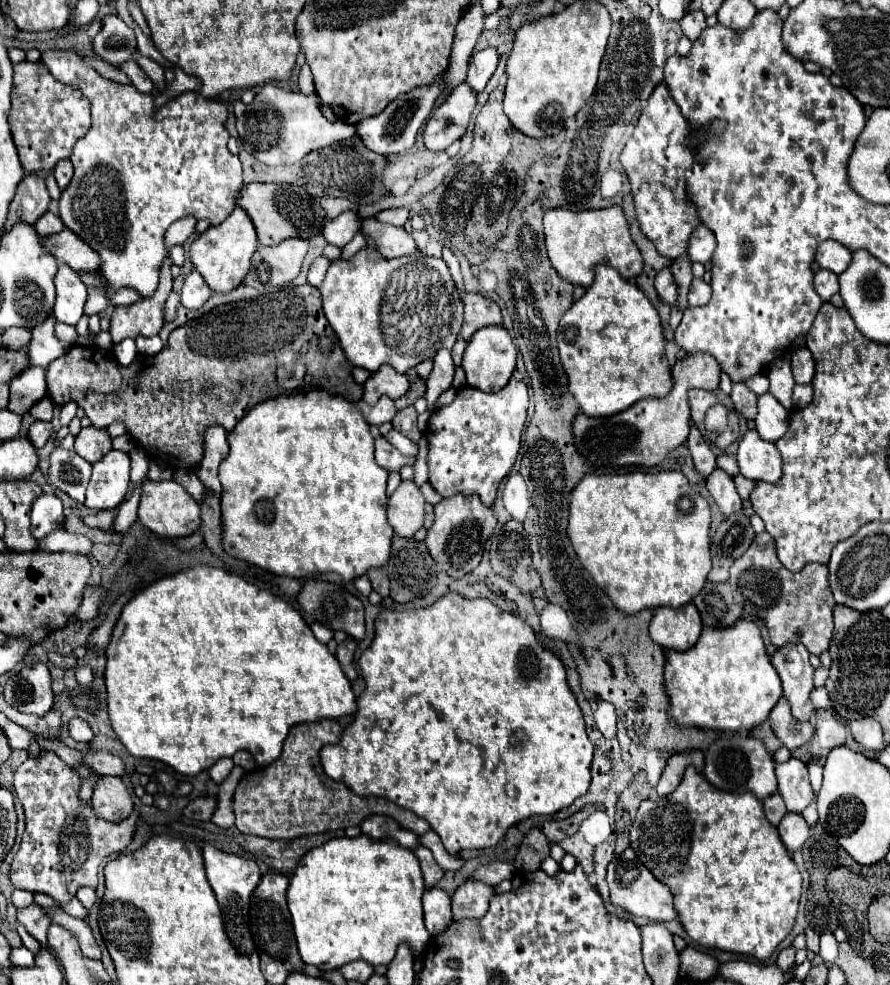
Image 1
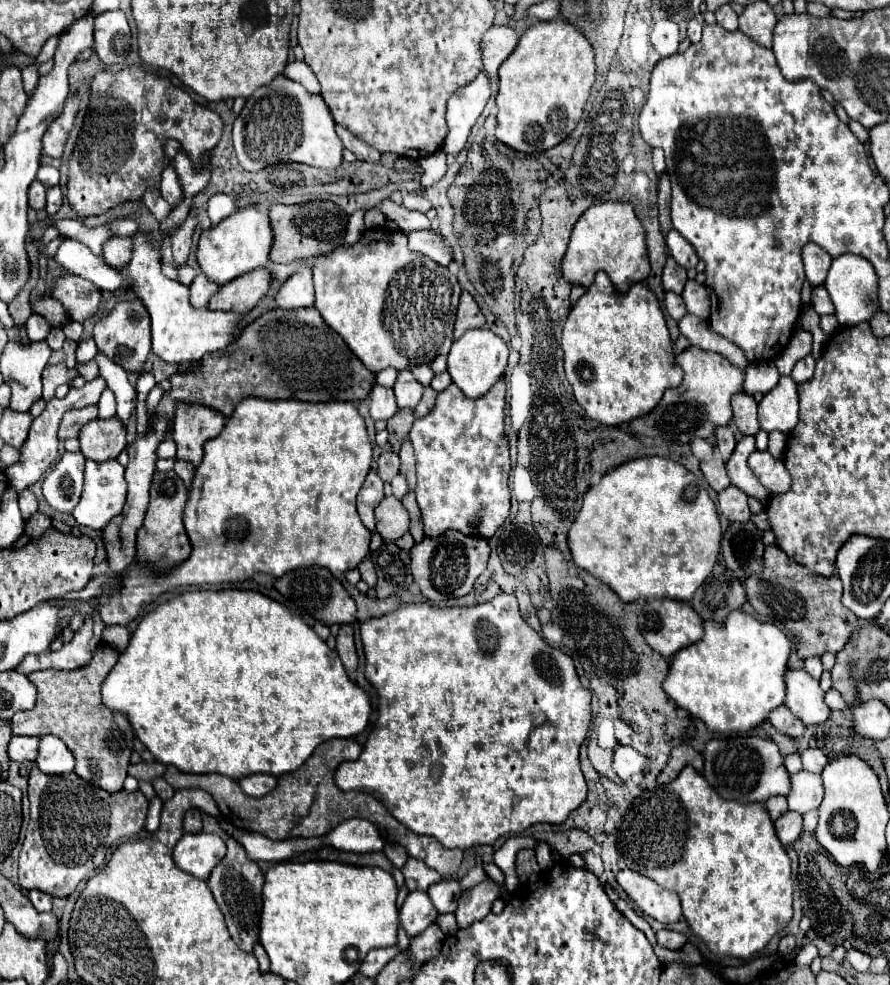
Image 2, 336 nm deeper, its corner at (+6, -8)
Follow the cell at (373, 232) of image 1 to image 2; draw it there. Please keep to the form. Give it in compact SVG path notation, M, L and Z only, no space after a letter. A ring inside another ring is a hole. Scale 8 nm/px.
M412 231L408 233L408 247L416 253L422 253L440 265L448 267L452 261L452 249L446 245L444 237L434 231Z

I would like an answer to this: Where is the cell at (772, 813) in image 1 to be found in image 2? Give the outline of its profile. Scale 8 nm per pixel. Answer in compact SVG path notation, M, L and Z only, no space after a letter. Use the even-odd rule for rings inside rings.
M780 795L770 797L770 799L766 801L766 809L768 809L768 813L770 813L770 819L776 821L780 815L784 815L784 813L788 811L788 807L786 807L786 797L780 797Z

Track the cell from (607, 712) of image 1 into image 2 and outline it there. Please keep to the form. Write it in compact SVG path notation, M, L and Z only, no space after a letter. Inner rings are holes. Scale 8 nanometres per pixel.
M620 745L614 753L614 771L624 783L642 783L646 773L650 773L650 759L632 747Z

